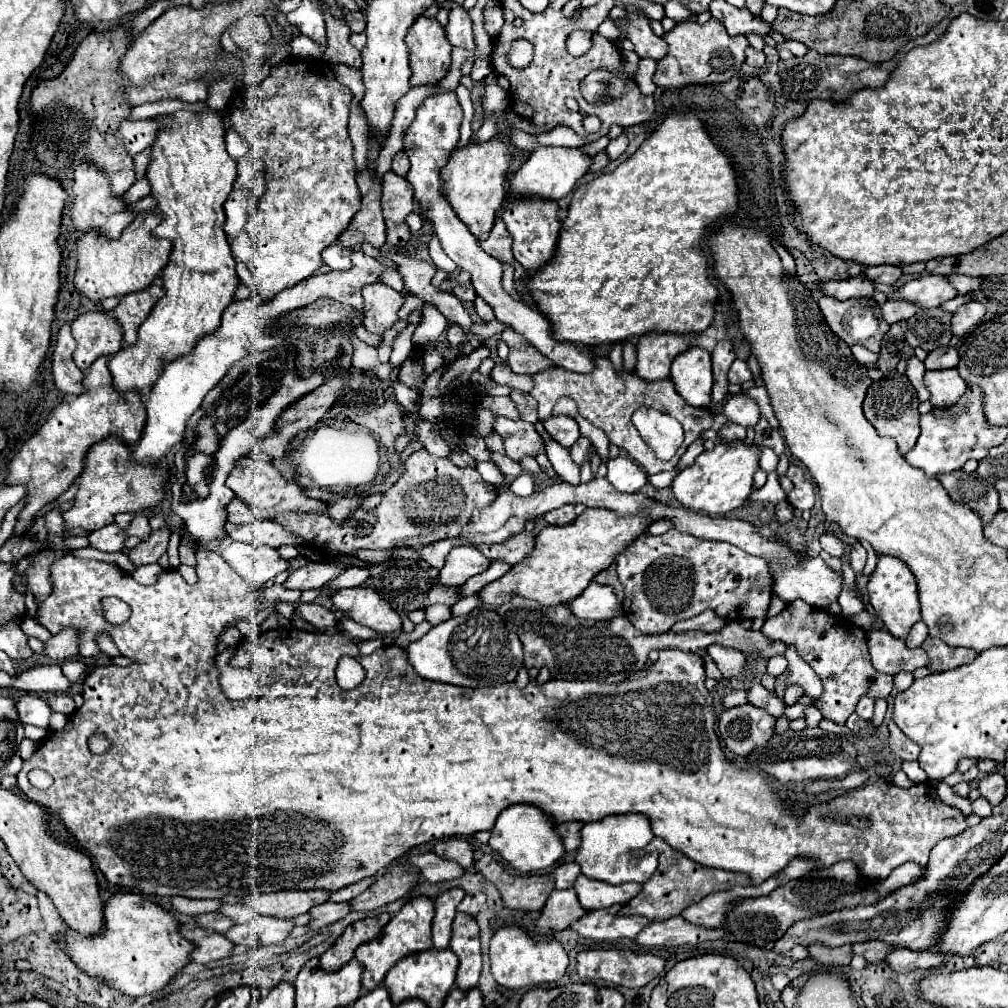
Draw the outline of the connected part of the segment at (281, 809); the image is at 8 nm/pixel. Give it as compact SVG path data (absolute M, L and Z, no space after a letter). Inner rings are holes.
M199 550L195 568L197 568L195 584L187 584L183 576L179 574L179 570L171 568L167 572L161 572L155 584L143 586L131 574L123 572L117 564L65 554L51 564L53 592L45 600L37 602L37 622L45 626L52 635L59 634L63 628L69 626L80 633L79 653L82 657L96 656L98 654L96 637L100 634L109 634L123 656L127 658L135 656L137 660L137 664L131 664L129 668L113 668L113 666L95 668L85 678L85 684L83 684L83 698L85 698L83 706L69 716L63 732L55 732L49 738L43 738L37 752L31 756L29 762L23 764L23 770L17 774L19 790L29 800L45 806L49 814L57 816L67 826L71 836L77 840L79 848L97 860L99 870L111 884L133 886L133 888L139 888L143 894L155 894L155 896L159 896L157 888L179 888L179 890L169 890L179 894L163 894L163 896L185 896L185 898L191 898L191 896L193 898L223 898L227 894L245 896L247 892L259 894L259 892L279 892L279 890L337 892L363 878L375 876L377 872L393 864L393 860L401 858L407 850L411 850L413 846L431 842L431 838L441 840L441 838L453 838L453 836L473 836L481 830L491 830L499 812L513 804L537 806L555 824L563 824L571 820L593 822L609 814L631 814L631 812L645 814L651 822L653 834L663 838L669 846L673 846L675 850L683 852L687 858L707 868L743 872L751 878L753 886L759 886L767 878L781 872L793 858L815 860L819 868L829 868L839 860L853 860L855 866L859 868L859 876L875 884L885 880L891 874L891 870L903 862L911 860L919 866L925 866L931 848L939 840L957 836L967 828L967 816L959 808L943 804L931 784L913 784L911 788L899 788L883 778L871 778L861 788L835 796L829 802L815 804L807 808L803 818L797 818L787 806L787 802L767 784L765 776L749 768L743 770L727 760L727 756L721 750L719 738L715 734L717 716L713 710L713 698L709 690L705 688L703 660L699 654L685 654L679 650L661 650L661 656L657 662L645 666L633 678L627 678L613 686L605 682L571 682L571 680L549 680L545 684L537 684L537 680L531 680L525 688L517 688L517 684L511 682L511 684L503 684L495 688L469 690L469 688L459 688L459 686L449 686L449 684L429 682L419 678L413 672L413 668L407 666L407 660L401 656L405 652L403 648L383 646L375 650L371 656L359 656L355 640L343 632L327 636L319 632L299 630L295 626L289 626L289 628L281 626L281 628L259 632L259 634L253 634L251 638L245 638L235 650L235 654L231 656L229 666L239 666L239 668L247 666L259 678L257 696L243 702L233 702L225 698L219 686L219 670L213 664L213 658L217 656L217 636L227 626L233 626L237 620L243 620L255 612L257 594L249 590L241 578L227 578L227 574L231 574L229 572L231 568L217 552ZM105 596L117 596L131 606L131 618L125 624L111 626L103 618L101 598ZM341 656L357 658L367 672L365 680L355 690L343 690L335 682L335 666ZM95 732L103 732L107 738L111 738L113 748L107 754L97 756L97 754L91 754L91 750L87 748L87 740ZM713 762L719 762L721 774L719 772L713 774L715 770ZM31 768L43 768L45 772L49 772L55 780L53 786L47 790L33 788L27 780L27 772ZM853 816L859 816L859 818L865 816L869 826L863 830L851 826L847 820Z

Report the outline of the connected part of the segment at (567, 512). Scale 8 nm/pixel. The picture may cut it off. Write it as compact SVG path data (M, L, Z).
M565 504L563 508L555 508L555 512L547 512L547 516L543 516L547 524L553 526L563 526L569 524L571 520L575 520L575 510L571 504Z

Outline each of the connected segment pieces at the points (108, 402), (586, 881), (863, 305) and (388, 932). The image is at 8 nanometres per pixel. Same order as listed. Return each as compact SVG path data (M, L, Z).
M99 358L97 362L91 364L89 372L85 374L83 380L83 388L85 392L81 392L75 400L71 400L71 404L63 402L59 404L55 410L51 410L47 422L41 426L39 432L35 432L21 448L19 452L13 456L13 460L7 464L7 476L3 480L3 484L7 486L25 486L27 488L27 496L25 496L25 508L21 510L21 514L17 516L17 524L15 524L15 532L13 536L21 536L29 530L31 520L37 516L37 512L47 506L49 502L53 502L57 496L61 496L73 482L75 478L81 474L83 470L83 458L87 454L87 450L95 444L101 442L109 436L117 436L119 440L123 440L123 444L133 446L135 442L139 442L139 436L143 432L143 424L145 424L145 406L141 402L141 396L137 396L135 392L127 392L125 396L119 396L113 386L111 386L111 374L107 368L107 360L109 358Z
M579 876L573 884L579 904L585 910L599 910L599 908L609 908L615 904L627 904L633 896L639 894L641 884L637 882L627 882L627 884L607 884L601 880L591 880L587 876Z
M823 296L819 308L831 332L835 332L847 346L861 344L871 352L879 352L881 338L889 330L889 324L883 320L879 304L873 298L851 298L839 302Z
M425 896L413 898L391 918L391 922L383 928L383 932L375 940L365 942L355 950L355 958L363 964L363 976L361 976L363 988L375 990L383 982L389 968L397 964L401 958L415 954L419 950L423 952L423 950L433 948L433 942L431 942L433 916L435 916L435 904L431 898L425 898Z

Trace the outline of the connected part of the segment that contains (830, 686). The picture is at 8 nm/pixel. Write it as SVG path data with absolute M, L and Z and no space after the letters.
M795 600L785 606L785 610L773 618L767 618L763 624L763 634L769 640L783 640L793 644L801 658L817 672L823 680L823 694L815 702L823 718L833 720L835 724L845 724L853 714L861 696L887 698L893 688L893 676L880 673L871 666L871 656L867 652L867 634L843 614L835 616L825 608L811 608L803 600Z

